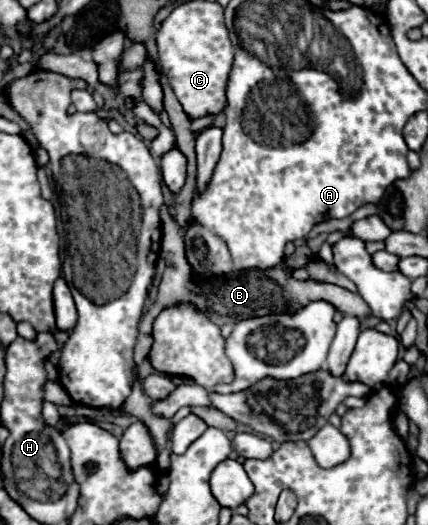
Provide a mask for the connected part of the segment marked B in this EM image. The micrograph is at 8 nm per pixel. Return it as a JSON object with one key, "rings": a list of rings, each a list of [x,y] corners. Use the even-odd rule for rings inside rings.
{"rings":[[[162,205],[162,209],[160,209],[160,221],[162,221],[160,257],[166,261],[166,271],[164,271],[162,283],[158,287],[158,299],[156,299],[158,307],[150,307],[150,311],[140,321],[140,337],[138,337],[138,345],[136,345],[136,353],[134,353],[136,363],[140,363],[142,359],[148,357],[150,345],[154,343],[154,339],[152,339],[154,317],[158,317],[158,313],[162,313],[162,309],[180,305],[182,301],[194,305],[202,315],[206,315],[216,325],[236,323],[236,321],[246,319],[246,317],[268,315],[268,313],[282,313],[282,311],[290,313],[290,311],[300,309],[302,305],[306,305],[310,301],[316,301],[316,299],[330,301],[332,305],[336,305],[338,311],[344,311],[346,315],[356,315],[356,317],[370,315],[370,307],[362,301],[362,297],[356,295],[356,293],[350,293],[348,289],[342,289],[342,287],[338,287],[334,283],[324,283],[324,281],[314,281],[314,279],[298,281],[298,279],[292,277],[294,267],[308,267],[308,263],[314,259],[314,253],[310,251],[308,245],[298,247],[294,251],[294,255],[286,257],[278,267],[266,269],[266,271],[256,271],[258,277],[244,275],[244,273],[242,275],[234,275],[232,273],[232,275],[206,277],[206,279],[202,279],[202,285],[198,285],[196,279],[194,279],[194,271],[190,269],[190,263],[186,261],[184,237],[180,235],[178,225],[176,225],[174,217],[168,213],[166,205]],[[266,287],[278,287],[278,289],[266,289]]]}

